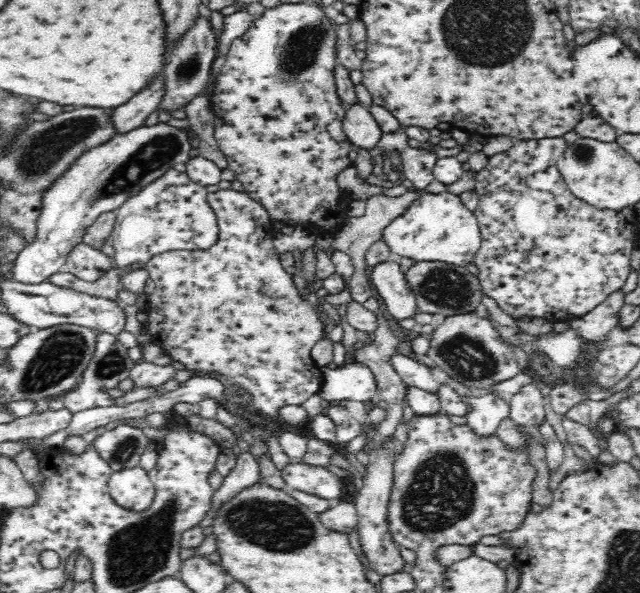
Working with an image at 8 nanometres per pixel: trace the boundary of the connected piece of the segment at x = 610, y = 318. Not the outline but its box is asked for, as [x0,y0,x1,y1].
[566,289,624,345]

